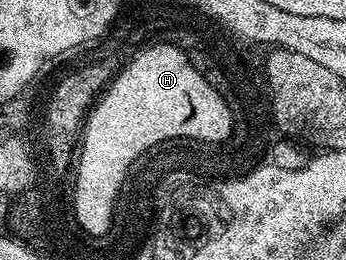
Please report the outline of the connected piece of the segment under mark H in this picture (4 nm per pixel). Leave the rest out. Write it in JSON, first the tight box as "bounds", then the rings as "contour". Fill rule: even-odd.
{"bounds":[72,48,226,236],"contour":[[[160,48],[149,52],[138,64],[130,67],[127,75],[120,80],[113,80],[101,92],[84,124],[76,170],[72,175],[72,202],[76,221],[90,235],[101,236],[108,232],[108,217],[114,199],[116,177],[124,170],[124,164],[130,163],[130,158],[138,155],[142,146],[146,146],[147,141],[164,138],[162,131],[202,131],[204,137],[218,137],[218,131],[222,131],[224,127],[226,115],[224,109],[218,107],[218,98],[210,92],[208,84],[202,83],[199,75],[194,75],[193,69],[186,67],[186,59],[181,59],[178,50]]]}

